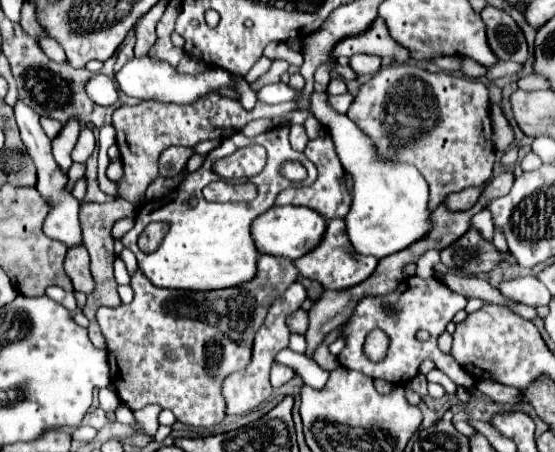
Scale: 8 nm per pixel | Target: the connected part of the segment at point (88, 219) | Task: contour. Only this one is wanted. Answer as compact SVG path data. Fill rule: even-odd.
M112 200L112 202L104 202L104 204L82 204L80 206L80 224L82 224L82 236L84 236L84 246L90 254L90 270L92 270L92 276L96 280L96 290L88 296L88 302L84 306L84 316L90 320L90 324L87 328L88 336L92 340L92 344L96 348L104 348L104 336L96 322L96 310L100 306L120 306L120 296L118 296L118 284L114 280L114 268L112 268L112 262L116 258L116 252L114 252L114 238L112 238L112 226L116 220L120 218L126 218L126 216L136 216L136 208L132 204L128 204L126 200Z

